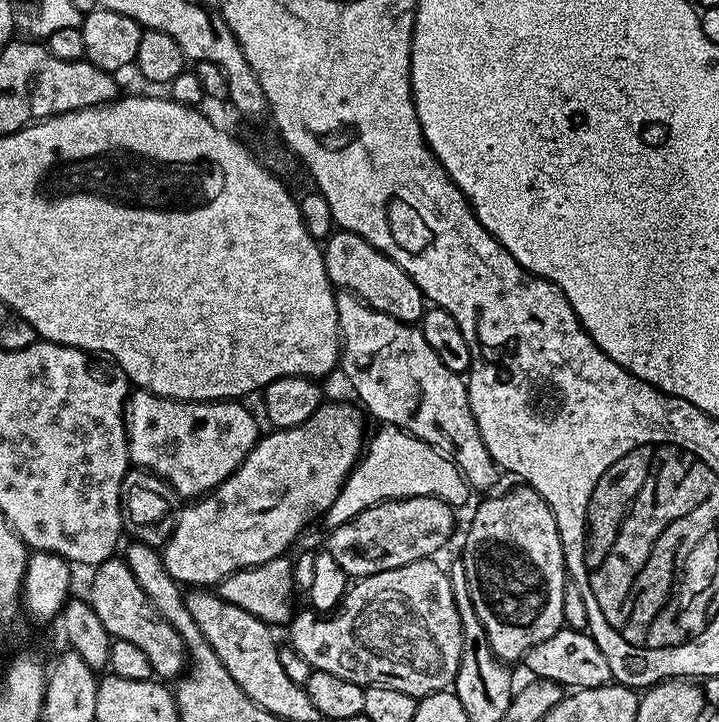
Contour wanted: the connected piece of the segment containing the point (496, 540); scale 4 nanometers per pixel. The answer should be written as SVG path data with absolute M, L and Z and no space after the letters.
M519 486L512 488L509 492L504 492L501 496L492 496L489 500L484 500L476 508L476 513L472 516L472 521L468 524L468 533L464 536L464 557L462 563L466 570L466 578L470 582L470 598L474 598L474 610L478 610L478 618L482 618L482 626L486 626L486 634L490 638L490 646L499 660L505 662L523 661L524 655L534 646L546 642L554 633L565 627L563 618L563 592L566 583L566 569L564 566L564 547L558 534L558 526L550 506L544 499L530 487Z

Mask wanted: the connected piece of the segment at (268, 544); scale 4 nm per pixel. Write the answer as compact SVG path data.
M321 403L320 408L314 410L314 414L310 414L310 418L306 418L306 422L302 422L293 428L278 428L269 431L269 436L261 435L246 459L244 459L217 488L212 489L211 492L199 498L193 499L191 503L189 503L192 504L189 508L188 505L181 507L180 515L176 517L176 525L172 531L172 537L162 546L162 555L166 570L170 570L170 574L180 585L216 586L219 585L221 580L225 580L227 576L234 574L238 570L242 570L243 568L256 568L262 562L270 562L274 558L283 556L289 551L287 548L299 538L300 531L302 531L316 515L317 519L321 514L327 512L328 508L338 498L338 494L344 488L346 478L350 475L353 468L356 467L366 448L366 435L364 436L364 420L366 421L366 416L355 403L352 404Z

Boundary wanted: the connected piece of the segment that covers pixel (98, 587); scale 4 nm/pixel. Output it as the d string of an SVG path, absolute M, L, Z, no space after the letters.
M113 558L95 565L92 585L88 588L86 599L91 604L94 614L102 621L102 626L112 635L113 640L130 642L146 654L152 663L152 671L161 681L172 682L185 671L186 649L178 630L170 622L160 619L156 608L142 594L142 586L130 574L123 559Z

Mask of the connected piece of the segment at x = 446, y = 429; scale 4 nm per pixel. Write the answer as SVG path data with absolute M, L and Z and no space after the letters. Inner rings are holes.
M343 290L336 292L336 309L342 337L338 368L341 373L344 371L349 386L356 391L355 399L363 405L367 415L371 419L373 416L374 419L381 420L381 425L409 432L436 451L443 452L460 469L469 489L494 487L498 469L490 458L490 450L486 450L486 442L482 442L478 422L474 422L465 377L442 366L442 358L438 358L438 354L430 350L426 338L416 324L403 324L400 320L390 318L390 314L376 312L355 294Z

